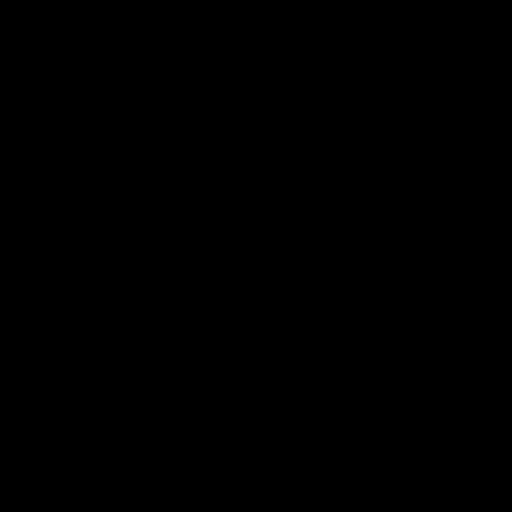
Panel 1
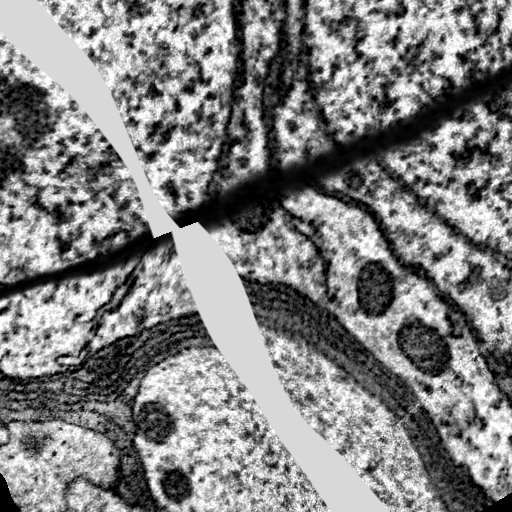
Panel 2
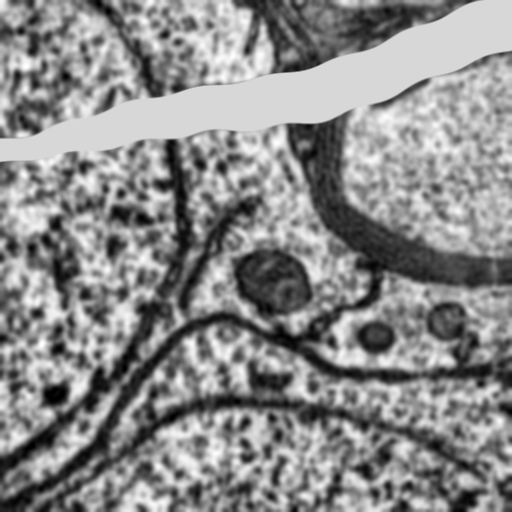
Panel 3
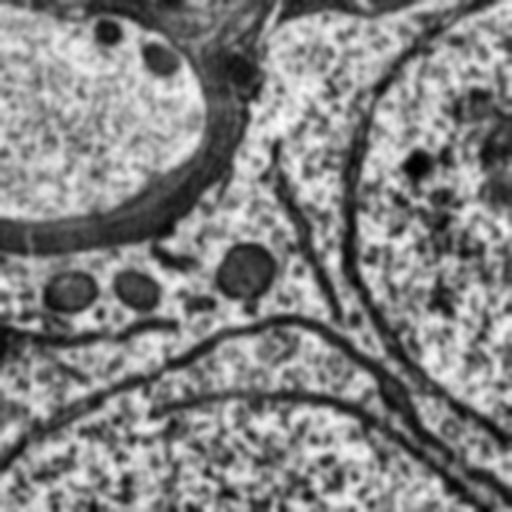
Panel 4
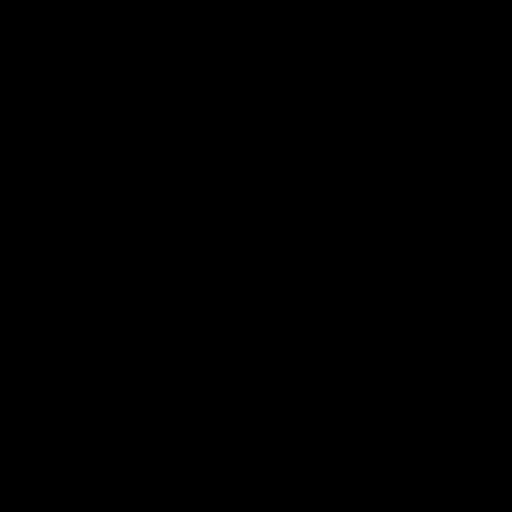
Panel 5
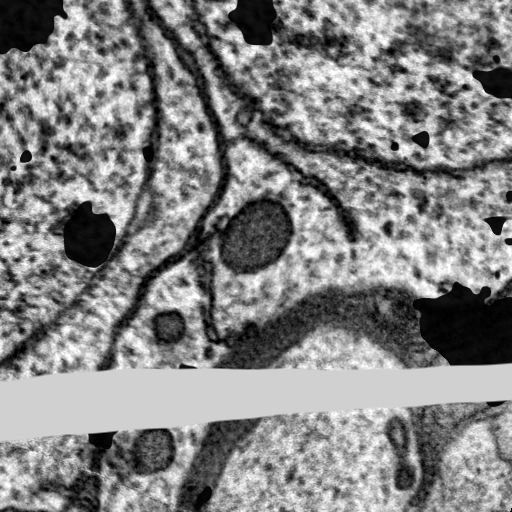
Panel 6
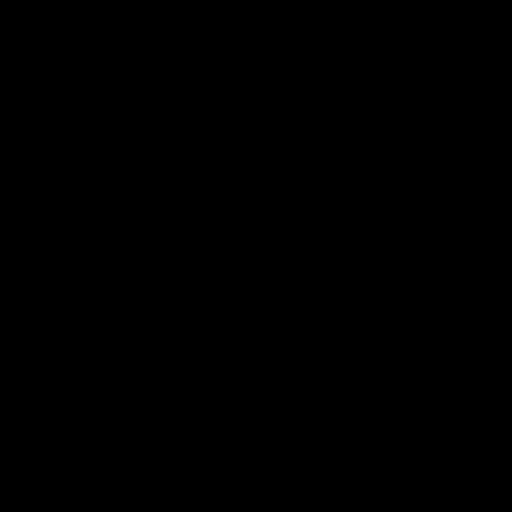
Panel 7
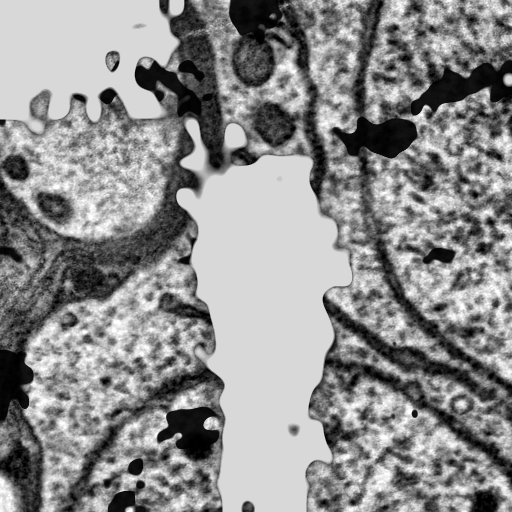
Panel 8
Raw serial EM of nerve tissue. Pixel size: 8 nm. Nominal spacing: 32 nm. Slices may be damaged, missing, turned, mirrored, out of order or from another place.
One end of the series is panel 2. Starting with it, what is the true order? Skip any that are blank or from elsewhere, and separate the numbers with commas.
2, 4, 8, 6, 3

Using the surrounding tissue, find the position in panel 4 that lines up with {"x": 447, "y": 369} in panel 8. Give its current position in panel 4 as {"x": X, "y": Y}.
{"x": 412, "y": 426}

